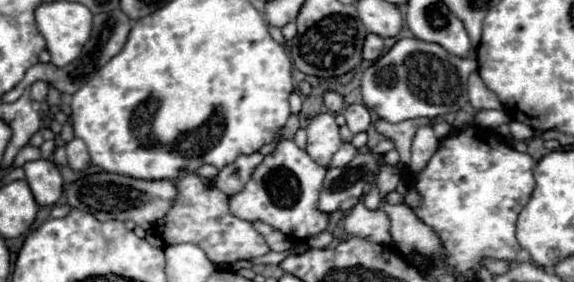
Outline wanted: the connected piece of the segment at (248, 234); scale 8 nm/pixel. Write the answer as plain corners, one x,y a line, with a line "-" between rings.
195,174
183,176
179,182
179,202
171,208
171,214
155,226
155,234
169,246
191,242
197,244
213,264
233,264
235,260
249,260
259,258
269,252
263,236
247,222
231,214
229,210
229,196
225,196
219,188
203,182

